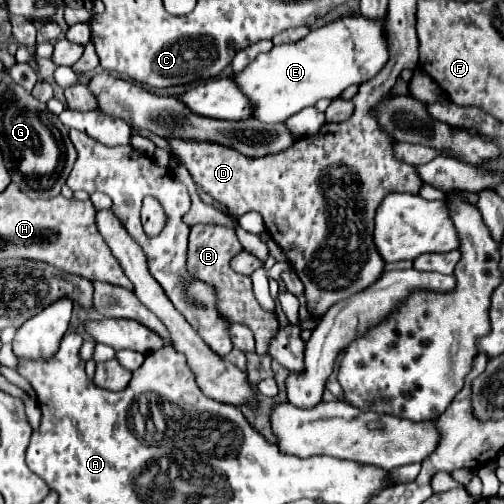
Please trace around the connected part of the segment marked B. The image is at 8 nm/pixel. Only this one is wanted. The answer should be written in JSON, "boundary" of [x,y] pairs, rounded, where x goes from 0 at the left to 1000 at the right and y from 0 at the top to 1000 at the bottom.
{"boundary":[[[393,444],[377,452],[377,484],[373,484],[373,536],[385,552],[421,563],[433,575],[433,615],[448,623],[460,639],[480,639],[504,659],[508,671],[508,702],[528,706],[532,683],[552,659],[552,635],[544,619],[528,619],[500,579],[500,556],[484,544],[472,544],[456,532],[456,516],[464,504],[480,496],[480,484],[468,472],[468,460],[452,448],[409,448]]]}

